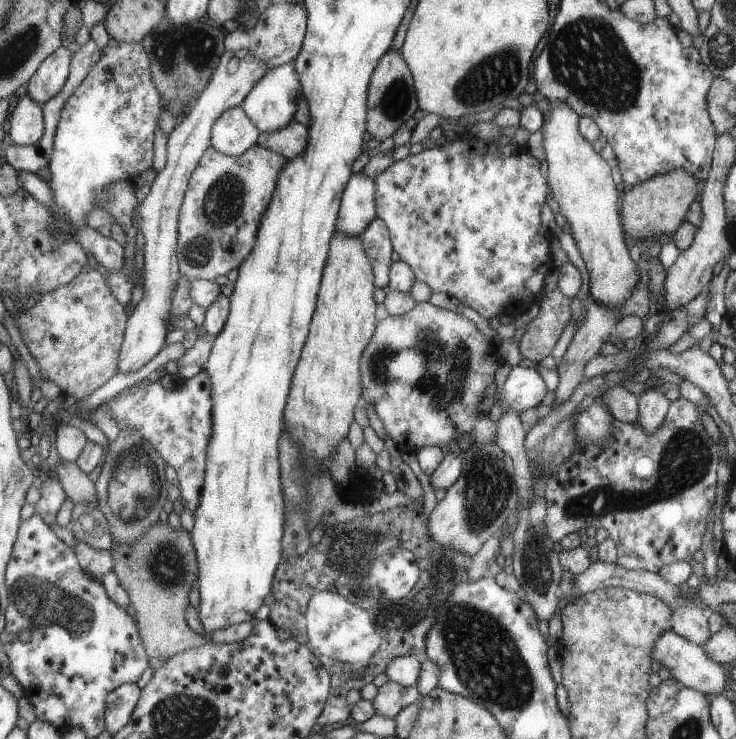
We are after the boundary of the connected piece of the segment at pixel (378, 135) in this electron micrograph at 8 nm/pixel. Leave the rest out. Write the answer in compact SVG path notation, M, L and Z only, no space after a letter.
M387 50L370 79L370 94L367 94L367 133L371 139L382 141L391 137L405 120L418 116L418 100L410 70L397 50Z

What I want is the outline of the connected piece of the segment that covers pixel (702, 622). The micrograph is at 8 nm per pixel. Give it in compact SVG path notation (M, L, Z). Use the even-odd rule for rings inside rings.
M677 606L671 614L671 630L689 642L703 646L712 636L707 630L707 618L697 606Z

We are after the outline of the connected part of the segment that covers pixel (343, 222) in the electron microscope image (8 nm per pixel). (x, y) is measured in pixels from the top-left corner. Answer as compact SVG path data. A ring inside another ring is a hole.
M355 172L339 200L334 234L359 237L375 216L375 180Z

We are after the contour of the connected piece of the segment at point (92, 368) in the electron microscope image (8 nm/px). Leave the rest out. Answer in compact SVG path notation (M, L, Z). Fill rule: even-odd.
M93 269L81 272L77 278L66 286L53 290L42 296L32 308L23 311L17 327L22 334L24 344L39 366L42 378L55 383L66 397L80 399L91 396L97 388L115 375L118 366L118 353L125 337L125 310L117 299L111 296L107 288L106 276Z

